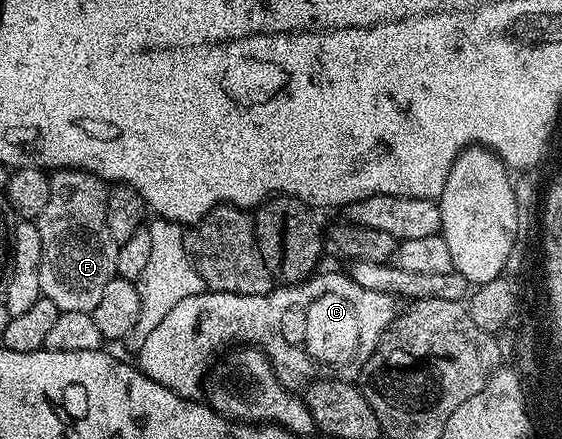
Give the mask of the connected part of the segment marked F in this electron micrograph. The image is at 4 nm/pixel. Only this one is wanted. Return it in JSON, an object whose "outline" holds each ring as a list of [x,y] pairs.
{"outline":[[[69,167],[51,172],[48,180],[50,197],[46,206],[36,218],[38,237],[42,237],[42,265],[40,266],[40,294],[45,299],[54,301],[62,311],[93,311],[102,298],[102,293],[110,281],[117,278],[116,262],[118,245],[110,237],[110,228],[106,225],[106,201],[109,184],[88,171],[75,171]]]}

